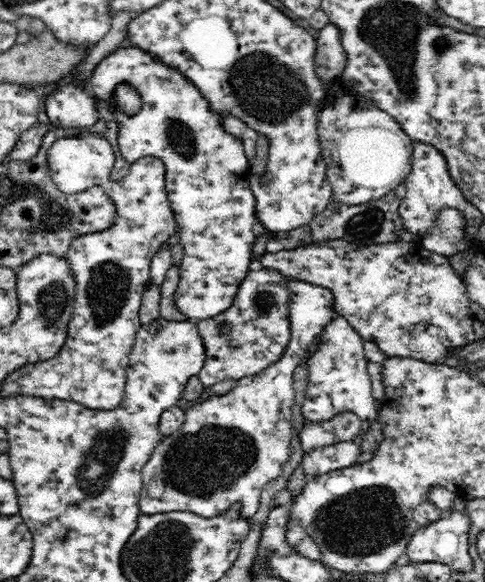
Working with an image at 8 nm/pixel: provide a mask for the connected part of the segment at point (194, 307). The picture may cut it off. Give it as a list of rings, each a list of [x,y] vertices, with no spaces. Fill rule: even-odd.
[[[137,46],[120,47],[114,50],[113,53],[108,54],[105,59],[102,59],[96,68],[92,71],[91,77],[89,78],[89,84],[91,84],[91,93],[98,99],[104,99],[108,102],[110,110],[115,116],[115,120],[119,126],[119,133],[117,136],[119,151],[121,157],[130,164],[134,164],[138,158],[142,156],[155,156],[156,158],[162,159],[165,163],[165,189],[169,195],[170,206],[174,213],[174,220],[176,221],[175,232],[180,235],[180,243],[183,246],[184,257],[180,260],[180,280],[176,287],[176,293],[173,295],[176,301],[176,307],[182,315],[186,315],[188,320],[200,321],[224,314],[226,310],[230,309],[234,298],[236,298],[238,287],[241,282],[245,280],[246,274],[254,268],[253,266],[253,254],[252,246],[254,241],[263,234],[268,235],[269,231],[265,226],[261,225],[260,219],[257,218],[257,202],[254,193],[250,190],[248,179],[252,175],[249,171],[249,158],[245,155],[244,145],[240,138],[236,138],[231,134],[228,134],[222,128],[222,117],[226,117],[226,114],[218,114],[217,111],[209,106],[209,102],[205,99],[205,96],[198,91],[198,88],[194,86],[193,82],[190,82],[184,74],[181,74],[180,70],[176,70],[173,66],[166,66],[164,62],[154,58],[149,51],[142,50]],[[126,84],[132,85],[133,88],[138,92],[140,98],[142,98],[142,108],[140,108],[138,114],[130,115],[125,114],[125,111],[117,110],[117,88],[118,86]]]

